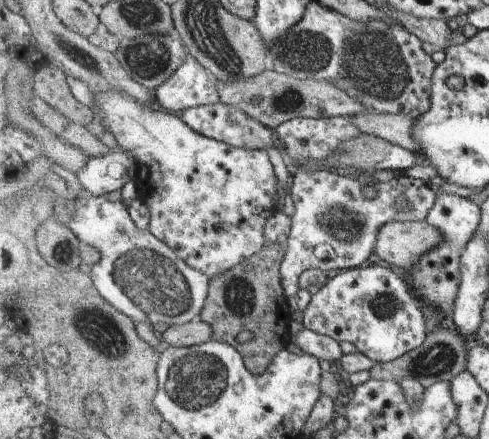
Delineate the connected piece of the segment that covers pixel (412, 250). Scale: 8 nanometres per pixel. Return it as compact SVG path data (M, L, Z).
M399 220L379 229L374 253L409 272L420 256L442 242L442 232L427 221Z

